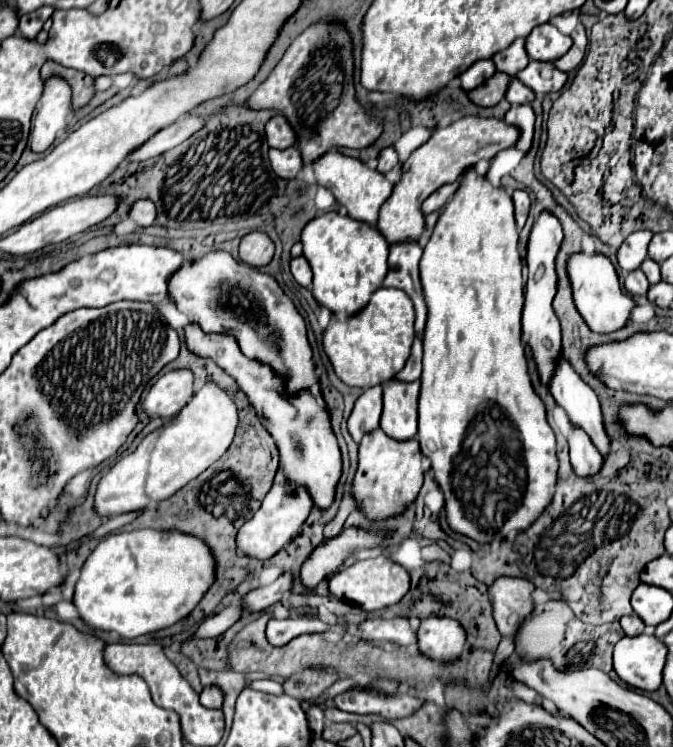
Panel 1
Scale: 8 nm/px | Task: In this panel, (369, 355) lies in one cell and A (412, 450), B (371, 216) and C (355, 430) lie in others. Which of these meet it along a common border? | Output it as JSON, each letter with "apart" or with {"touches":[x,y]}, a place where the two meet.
{"A":"apart","B":"apart","C":{"touches":[373,386]}}

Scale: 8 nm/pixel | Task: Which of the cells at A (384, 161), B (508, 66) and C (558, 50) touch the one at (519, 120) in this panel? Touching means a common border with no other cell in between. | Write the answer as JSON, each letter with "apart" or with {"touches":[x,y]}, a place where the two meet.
{"A":"apart","B":"apart","C":"apart"}

